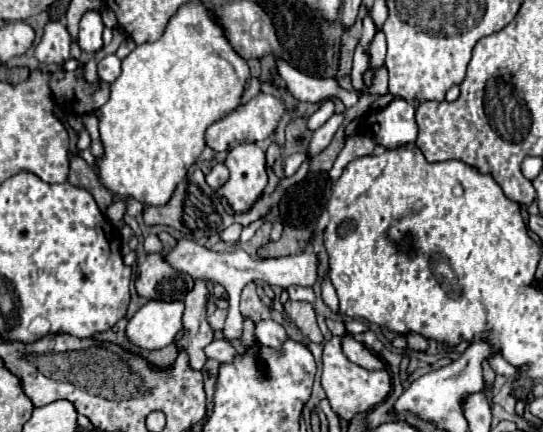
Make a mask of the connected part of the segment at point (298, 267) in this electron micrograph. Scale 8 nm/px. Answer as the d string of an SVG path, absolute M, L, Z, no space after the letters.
M182 239L178 241L178 247L170 253L164 253L166 259L182 273L192 275L192 279L206 279L206 281L216 281L224 285L228 299L230 299L230 309L228 309L228 319L224 325L224 337L228 341L238 341L242 339L242 323L244 317L242 313L234 313L234 307L240 303L240 291L248 281L264 281L268 285L278 285L282 289L288 289L292 285L300 287L314 287L316 275L318 275L318 255L314 251L304 251L300 255L290 255L290 257L278 257L278 259L252 259L246 251L226 251L226 253L214 253L194 241Z

